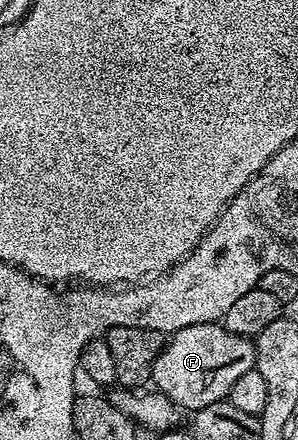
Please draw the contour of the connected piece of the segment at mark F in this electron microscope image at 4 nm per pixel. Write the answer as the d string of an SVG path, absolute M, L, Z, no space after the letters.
M217 322L192 324L192 328L180 328L169 335L166 347L160 356L156 356L156 364L152 368L152 386L157 393L168 396L179 410L193 412L223 401L232 384L255 366L251 339L234 334Z

